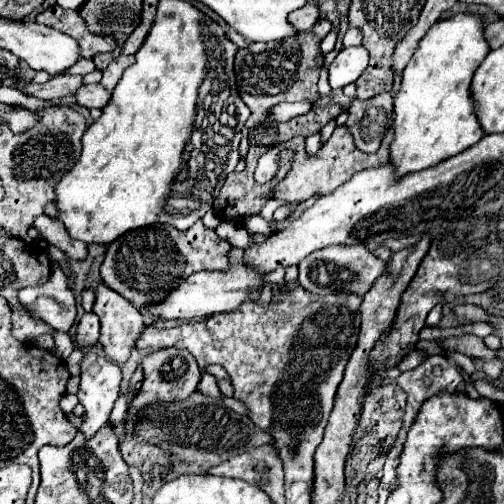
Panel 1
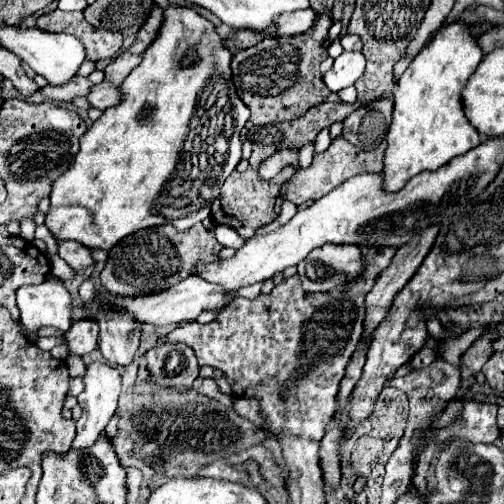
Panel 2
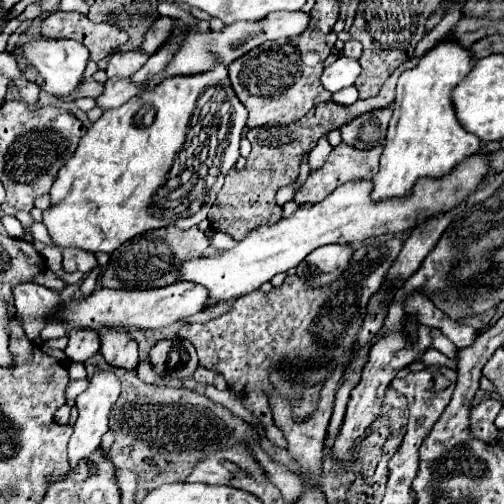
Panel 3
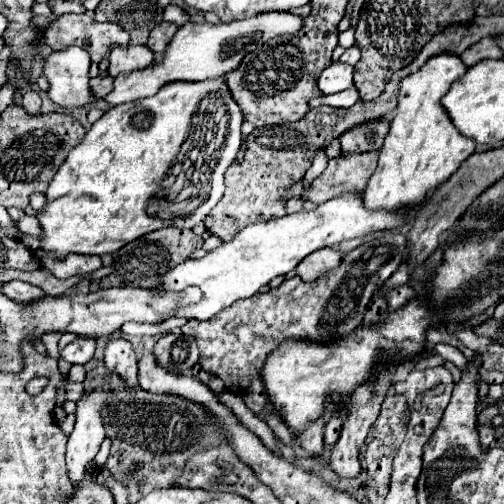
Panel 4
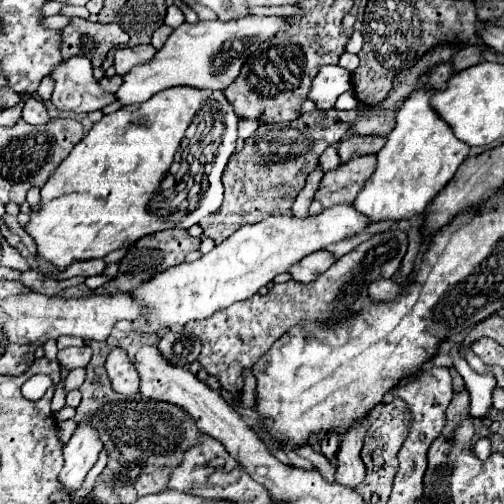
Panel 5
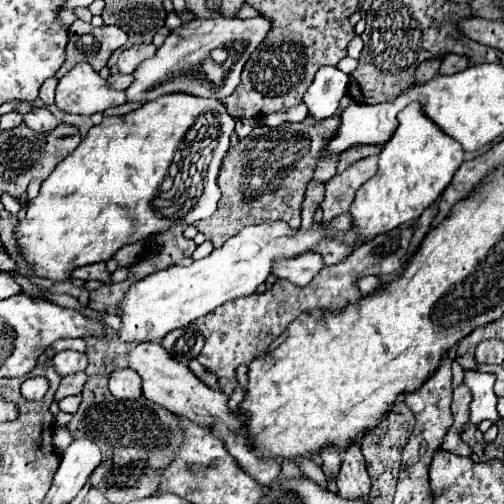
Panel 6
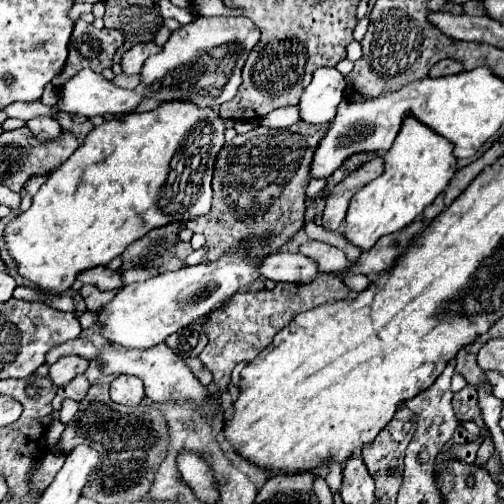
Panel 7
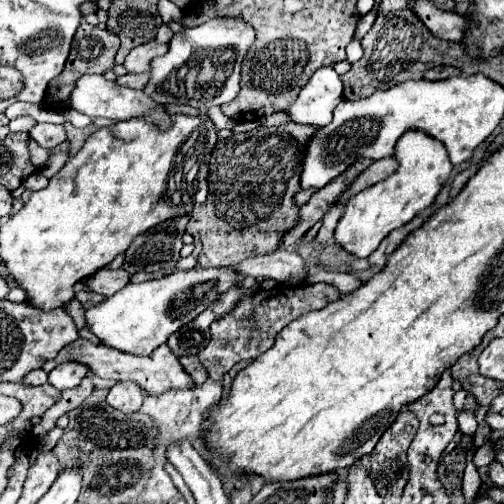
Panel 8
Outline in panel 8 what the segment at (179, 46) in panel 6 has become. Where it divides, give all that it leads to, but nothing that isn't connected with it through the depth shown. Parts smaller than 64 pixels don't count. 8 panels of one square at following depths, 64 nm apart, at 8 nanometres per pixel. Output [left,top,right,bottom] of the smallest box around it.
[142,18,254,112]

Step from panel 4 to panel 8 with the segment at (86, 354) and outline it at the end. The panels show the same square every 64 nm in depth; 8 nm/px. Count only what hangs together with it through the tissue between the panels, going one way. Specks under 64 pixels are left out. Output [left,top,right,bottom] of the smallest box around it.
[48,360,88,390]

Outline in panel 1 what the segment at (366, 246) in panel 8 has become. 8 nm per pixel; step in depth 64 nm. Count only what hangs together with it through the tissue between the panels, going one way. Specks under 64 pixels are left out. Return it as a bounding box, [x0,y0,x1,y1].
[390,12,490,176]

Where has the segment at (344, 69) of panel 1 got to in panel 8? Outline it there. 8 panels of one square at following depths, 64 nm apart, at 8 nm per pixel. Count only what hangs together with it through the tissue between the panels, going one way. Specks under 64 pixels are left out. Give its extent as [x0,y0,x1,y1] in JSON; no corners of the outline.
[288,68,342,126]

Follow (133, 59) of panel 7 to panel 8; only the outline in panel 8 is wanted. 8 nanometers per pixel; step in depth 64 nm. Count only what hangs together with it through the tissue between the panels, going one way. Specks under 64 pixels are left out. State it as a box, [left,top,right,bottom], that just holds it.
[124,42,168,74]

